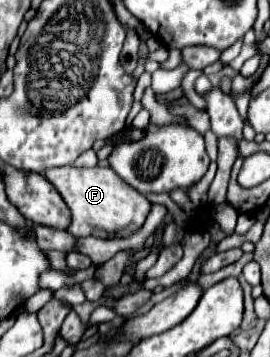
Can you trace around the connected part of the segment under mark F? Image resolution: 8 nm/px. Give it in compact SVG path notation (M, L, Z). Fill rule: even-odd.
M63 166L63 168L51 168L45 172L47 180L55 184L55 188L63 194L63 200L67 200L67 206L71 208L73 222L69 232L75 236L103 236L103 234L115 234L115 238L127 238L139 228L143 228L149 212L151 202L135 192L127 182L119 180L111 168L75 168L75 166Z

